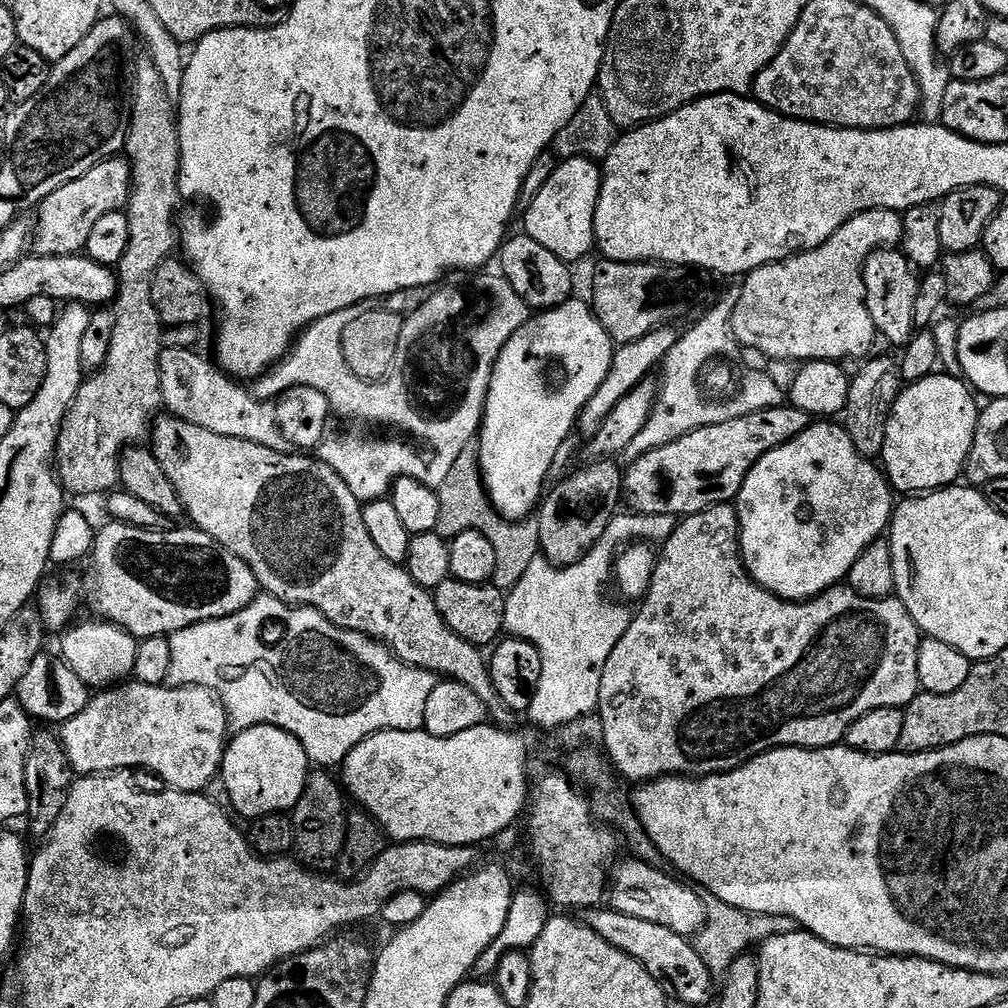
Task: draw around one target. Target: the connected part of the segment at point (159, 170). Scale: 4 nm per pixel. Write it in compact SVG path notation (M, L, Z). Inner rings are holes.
M151 58L137 59L130 76L130 115L126 120L128 137L124 152L132 165L132 195L128 198L128 221L130 222L130 246L118 265L118 291L111 309L114 334L110 334L110 348L101 368L95 369L81 384L78 394L60 424L56 439L54 467L65 493L76 496L92 496L95 492L107 493L120 484L120 453L127 444L136 446L147 441L153 427L152 412L161 411L163 405L160 389L159 356L162 349L160 315L152 301L152 279L158 266L177 251L176 211L180 208L180 125L178 108L174 98L158 74Z

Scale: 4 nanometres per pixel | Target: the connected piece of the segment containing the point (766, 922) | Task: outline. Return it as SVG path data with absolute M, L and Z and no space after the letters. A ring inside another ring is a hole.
M716 896L705 897L708 910L708 920L704 928L693 939L695 949L699 956L706 962L706 968L710 970L713 983L722 984L730 972L731 963L736 957L743 955L752 944L763 943L778 934L790 934L801 931L799 922L786 915L758 914L754 911L744 911L738 907L732 907L722 902Z

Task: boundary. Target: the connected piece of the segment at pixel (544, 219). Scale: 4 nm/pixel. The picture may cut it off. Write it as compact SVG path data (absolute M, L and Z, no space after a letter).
M575 156L569 160L561 159L556 168L546 178L546 186L538 190L534 202L524 209L523 231L534 242L546 246L550 254L562 258L565 262L580 260L596 248L594 234L594 214L600 197L602 168L597 161L587 156Z

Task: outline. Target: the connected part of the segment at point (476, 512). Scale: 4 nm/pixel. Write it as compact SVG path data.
M470 442L462 446L462 454L454 458L454 466L450 466L450 470L443 473L440 482L441 484L438 484L440 493L438 526L435 532L445 538L457 536L466 530L478 530L478 534L486 534L486 538L494 546L495 556L498 557L491 583L501 590L515 589L518 578L526 574L530 562L534 562L534 558L541 555L538 519L507 520L492 505L488 492L484 488L484 475L480 472L479 443Z

